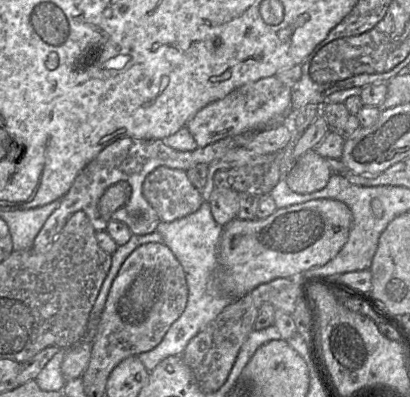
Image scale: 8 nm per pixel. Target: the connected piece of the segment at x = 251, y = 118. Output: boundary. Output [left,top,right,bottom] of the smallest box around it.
[185,76,291,147]

